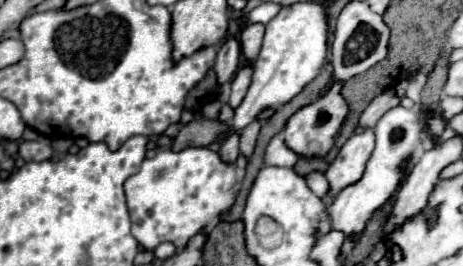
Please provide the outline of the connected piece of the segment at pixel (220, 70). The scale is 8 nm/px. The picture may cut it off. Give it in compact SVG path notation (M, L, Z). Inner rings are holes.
M230 36L228 40L224 40L218 46L218 54L216 54L216 62L214 62L214 70L218 74L218 84L224 84L226 80L232 80L236 70L238 70L238 62L240 62L240 42Z

